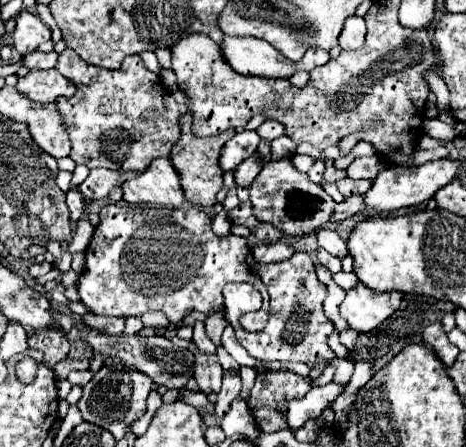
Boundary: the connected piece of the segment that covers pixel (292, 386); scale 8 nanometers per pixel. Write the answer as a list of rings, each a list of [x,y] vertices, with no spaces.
[[[291,371],[259,373],[247,399],[247,405],[251,407],[253,417],[257,421],[257,427],[261,431],[289,429],[287,413],[281,411],[277,403],[301,399],[309,389],[313,389],[311,379],[299,377]]]

